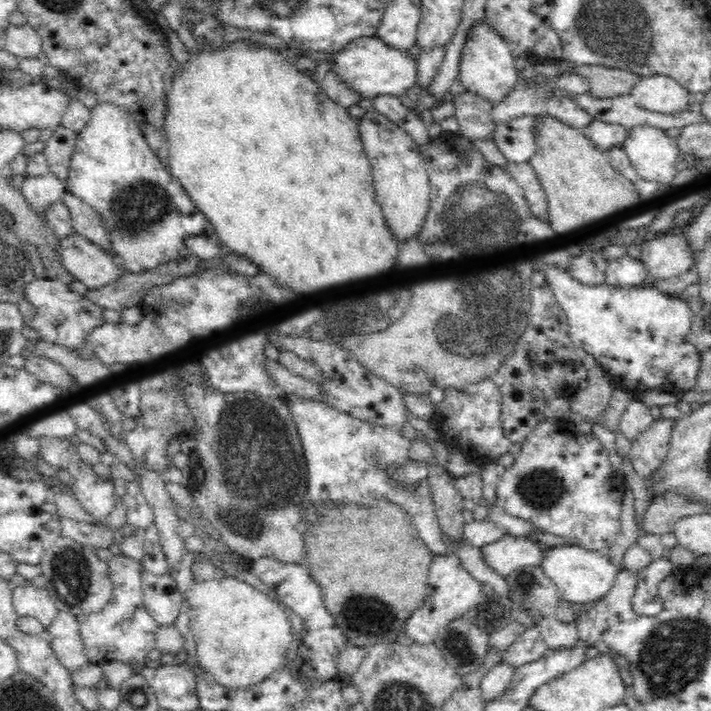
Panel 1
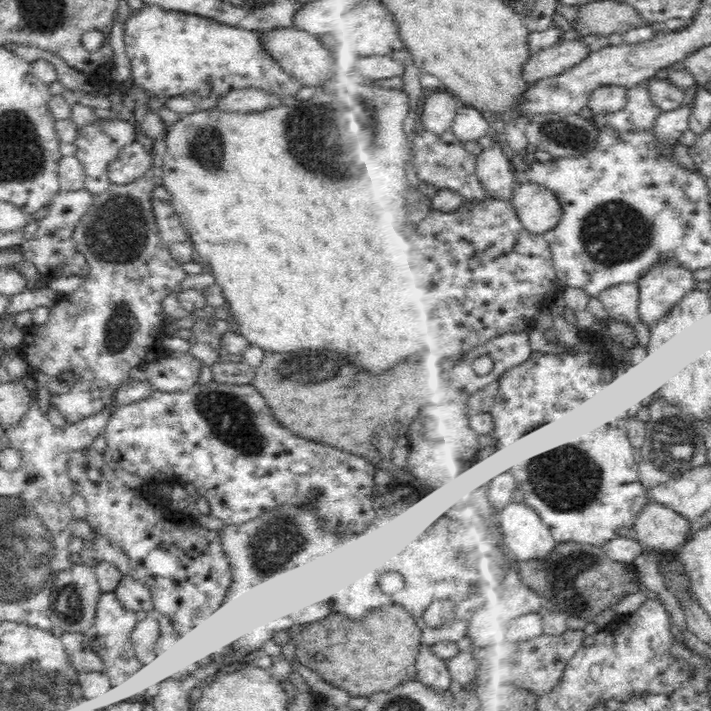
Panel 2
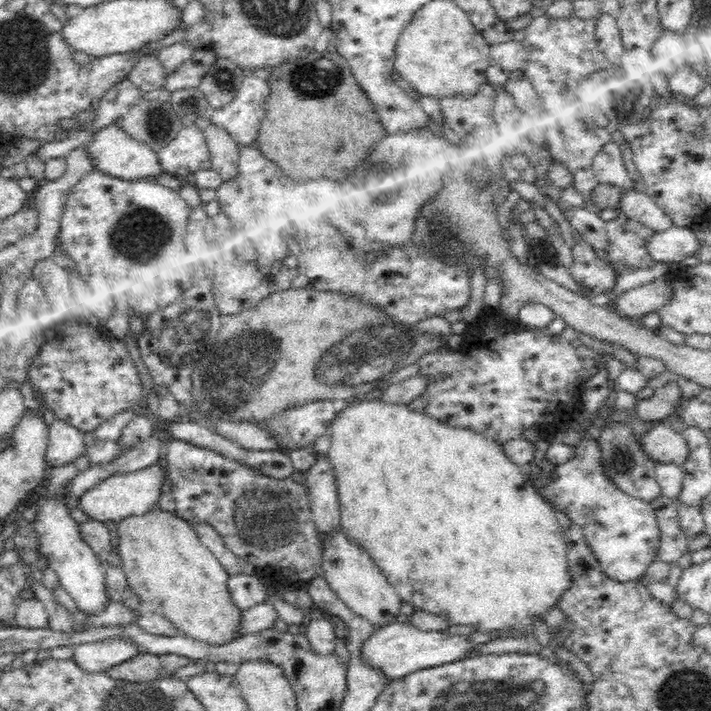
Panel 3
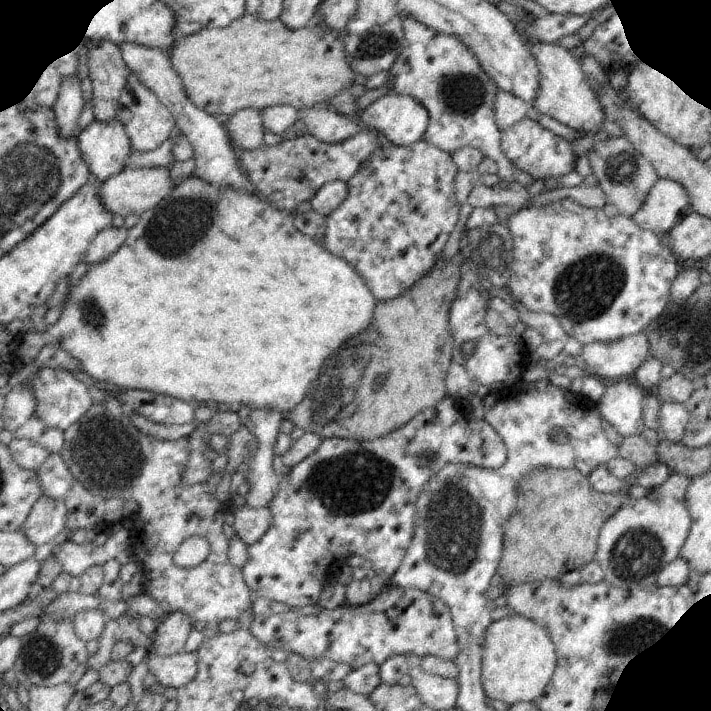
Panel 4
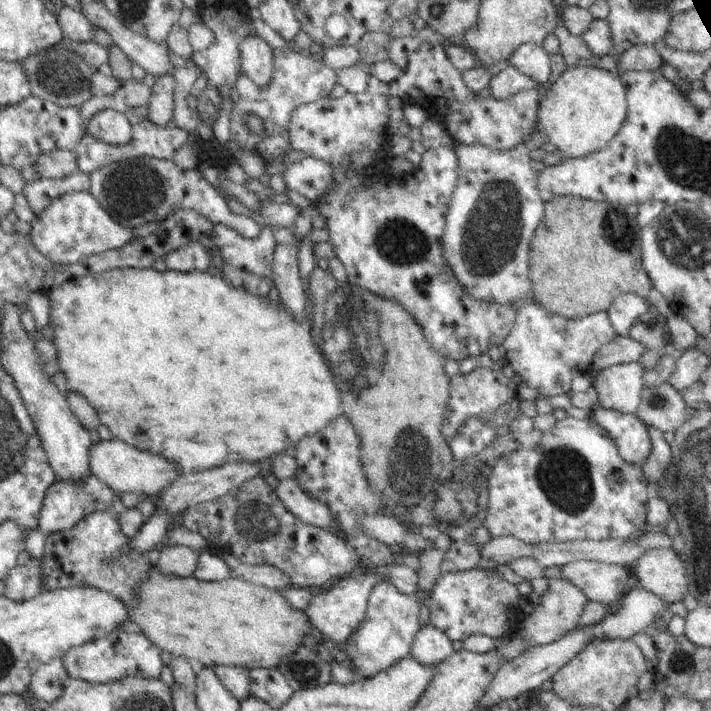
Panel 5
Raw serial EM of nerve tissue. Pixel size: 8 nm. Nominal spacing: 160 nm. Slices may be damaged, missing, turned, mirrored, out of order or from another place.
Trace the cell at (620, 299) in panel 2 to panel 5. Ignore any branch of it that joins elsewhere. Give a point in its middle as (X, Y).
(431, 646)

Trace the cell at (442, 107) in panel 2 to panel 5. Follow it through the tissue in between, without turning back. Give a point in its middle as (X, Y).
(178, 562)

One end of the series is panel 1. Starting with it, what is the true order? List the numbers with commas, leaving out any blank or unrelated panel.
1, 3, 5, 4, 2

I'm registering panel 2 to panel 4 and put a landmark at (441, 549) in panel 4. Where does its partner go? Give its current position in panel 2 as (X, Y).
(261, 541)

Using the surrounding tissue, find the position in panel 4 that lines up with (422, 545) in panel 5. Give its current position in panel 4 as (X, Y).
(472, 191)

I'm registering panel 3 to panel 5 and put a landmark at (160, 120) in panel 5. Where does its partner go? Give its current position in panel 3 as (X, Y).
(665, 402)

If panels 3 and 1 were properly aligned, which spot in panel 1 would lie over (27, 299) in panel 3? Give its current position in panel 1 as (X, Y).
(667, 428)

